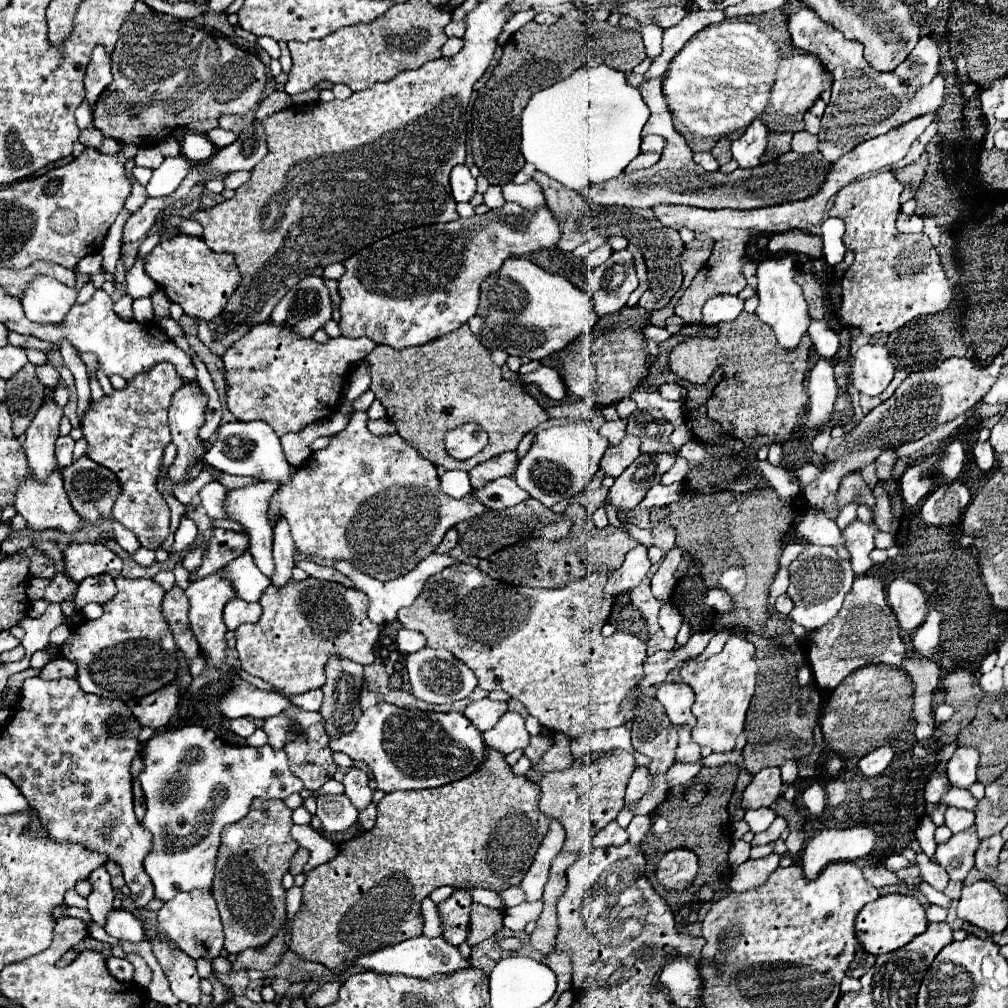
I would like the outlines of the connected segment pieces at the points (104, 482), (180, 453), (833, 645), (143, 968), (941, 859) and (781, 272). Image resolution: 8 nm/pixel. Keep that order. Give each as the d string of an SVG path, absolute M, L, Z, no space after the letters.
M81 456L71 466L63 468L61 474L63 474L63 480L65 480L65 490L69 494L71 506L75 508L75 512L83 520L89 520L91 524L99 526L101 522L105 522L111 516L111 508L113 508L113 504L117 502L117 498L121 494L121 484L119 484L117 476L109 468L105 468L101 464L95 464L87 456Z
M187 382L183 384L181 390L175 392L173 400L171 400L171 406L169 406L169 426L171 426L171 438L173 438L173 444L177 446L177 456L173 460L173 464L169 466L169 480L173 484L179 484L185 480L187 472L191 472L193 468L199 468L201 472L209 472L217 478L219 484L223 484L227 490L231 488L239 488L241 484L251 484L255 482L253 478L243 478L243 476L231 476L231 474L223 474L211 466L207 466L203 462L203 456L205 456L205 448L203 448L203 440L199 438L199 428L203 426L203 414L205 414L205 404L207 404L207 398L205 394L201 392L201 388L195 384L195 382Z
M857 576L851 592L845 596L845 604L839 614L825 626L807 634L807 660L813 672L813 680L821 690L833 690L851 672L869 664L887 664L901 668L907 658L905 644L899 636L899 624L893 610L887 604L887 596L879 578Z
M127 952L125 958L127 958L127 960L133 964L133 968L135 968L133 980L135 980L139 986L147 988L147 986L149 986L149 980L151 980L151 968L147 966L147 962L145 962L137 952Z
M969 828L961 834L953 834L949 842L939 844L935 858L939 866L943 866L951 880L963 880L969 870L975 866L975 850L977 850L977 836L975 830Z
M785 256L779 260L767 260L761 262L757 268L757 294L759 294L759 306L757 306L757 316L769 324L783 348L795 348L801 340L801 336L807 332L809 326L809 316L807 316L807 302L801 294L799 284L793 280L795 268L793 268L793 258Z

